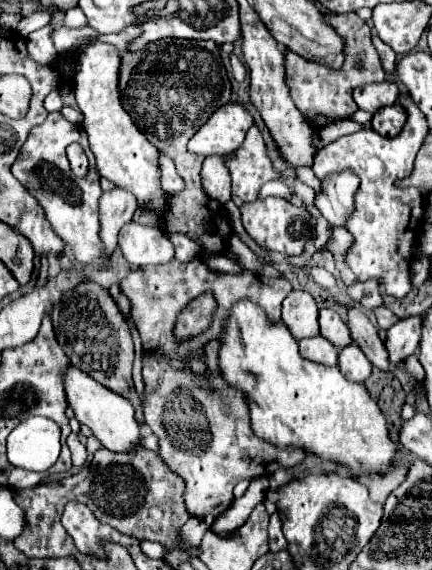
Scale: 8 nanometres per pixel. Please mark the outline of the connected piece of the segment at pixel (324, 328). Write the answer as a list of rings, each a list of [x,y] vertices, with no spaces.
[[[321,309],[319,325],[321,325],[321,335],[327,341],[331,341],[337,349],[343,349],[347,343],[353,343],[345,321],[339,317],[339,313],[335,309]]]

